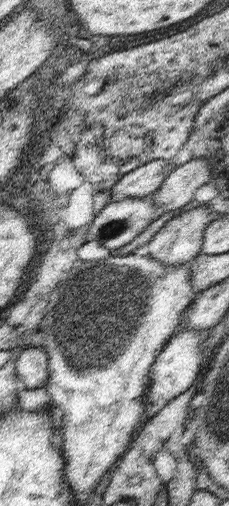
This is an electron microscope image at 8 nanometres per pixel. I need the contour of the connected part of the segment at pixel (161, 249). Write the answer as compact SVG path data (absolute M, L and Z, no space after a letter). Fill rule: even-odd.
M193 204L192 210L181 211L166 222L147 243L153 259L167 265L185 265L200 252L203 235L208 224L210 211Z

